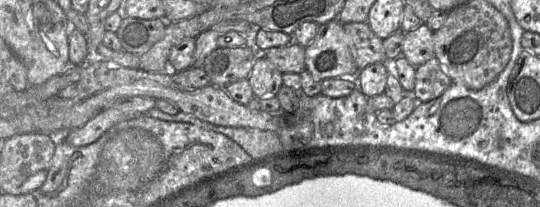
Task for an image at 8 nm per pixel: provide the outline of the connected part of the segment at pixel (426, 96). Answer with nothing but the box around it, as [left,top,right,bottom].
[412,57,451,102]

